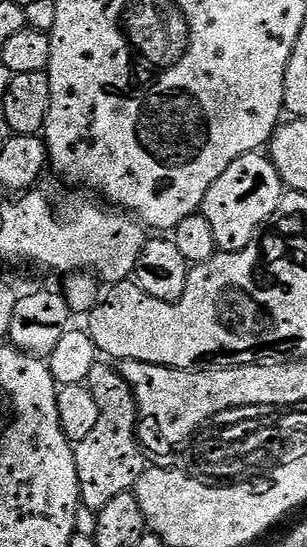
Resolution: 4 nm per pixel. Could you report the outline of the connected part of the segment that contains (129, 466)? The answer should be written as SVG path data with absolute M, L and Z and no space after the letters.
M106 361L98 362L92 373L88 373L85 385L96 399L100 417L92 428L92 434L74 447L74 460L81 506L98 512L112 501L112 497L120 497L120 493L125 491L133 492L148 463L142 460L144 451L138 441L138 403L117 366Z

